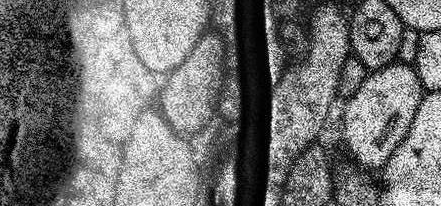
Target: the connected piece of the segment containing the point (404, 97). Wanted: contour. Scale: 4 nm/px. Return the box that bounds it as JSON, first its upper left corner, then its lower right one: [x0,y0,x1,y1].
[343,61,423,172]

